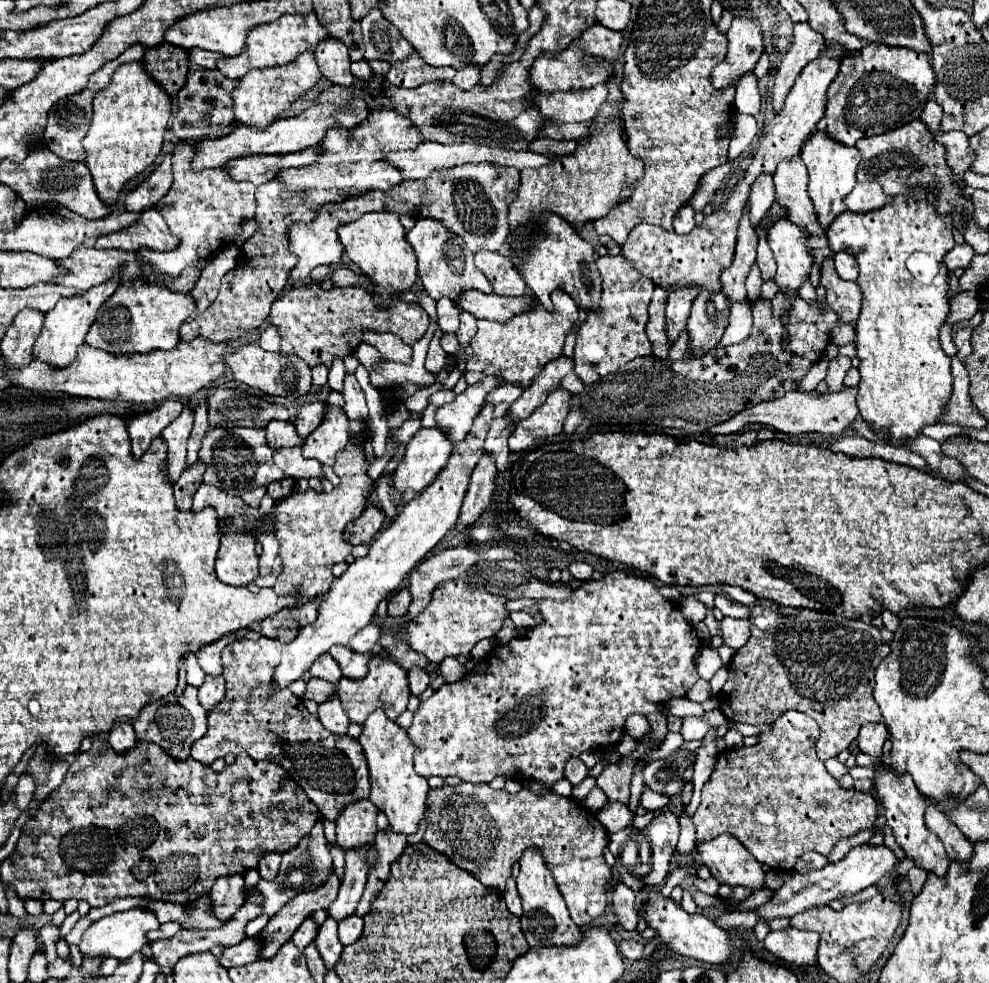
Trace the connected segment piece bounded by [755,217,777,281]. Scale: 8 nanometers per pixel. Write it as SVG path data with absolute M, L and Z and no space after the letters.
M764 217L763 220L759 223L759 226L755 228L755 232L758 235L758 245L757 245L757 258L756 262L761 271L761 277L763 281L770 280L774 278L777 265L774 259L774 256L767 244L767 226L768 220Z

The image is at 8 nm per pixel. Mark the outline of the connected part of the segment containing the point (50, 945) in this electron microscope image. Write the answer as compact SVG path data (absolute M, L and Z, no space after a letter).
M52 924L46 925L40 929L38 940L47 948L46 959L47 962L53 962L57 955L56 940L59 936L60 928Z

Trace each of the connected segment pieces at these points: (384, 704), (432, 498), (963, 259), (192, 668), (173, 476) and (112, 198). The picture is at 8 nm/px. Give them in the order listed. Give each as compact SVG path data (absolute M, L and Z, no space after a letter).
M371 658L369 662L369 674L367 678L363 678L361 682L349 682L347 678L341 678L341 682L337 684L337 696L341 700L343 710L349 716L349 722L363 726L367 716L381 708L387 718L395 720L399 714L403 714L407 710L407 702L409 702L409 686L407 686L407 672L397 666L393 660L389 658Z
M485 404L475 418L467 438L459 444L459 450L451 454L447 466L443 468L443 474L423 494L419 494L419 498L413 498L409 504L405 504L397 520L393 520L383 532L377 534L377 538L369 544L369 554L365 558L357 558L341 578L335 578L331 590L323 596L317 608L317 620L311 626L299 630L297 638L283 646L281 662L273 674L273 684L277 690L283 690L291 682L299 680L321 654L329 652L331 646L349 644L349 640L373 620L379 602L397 592L413 566L425 558L425 554L431 552L437 542L455 526L471 470L483 456L483 442L491 422L493 412Z
M957 244L953 250L949 250L949 252L945 254L945 264L947 264L947 268L949 268L951 272L957 270L957 268L967 270L967 268L971 266L971 258L973 258L971 246L967 246L967 244Z
M189 654L185 658L185 674L187 674L187 684L195 686L195 688L199 688L201 682L205 680L205 674L203 674L203 670L199 670L197 658L193 654Z
M185 406L181 416L163 430L161 438L167 444L167 468L165 474L171 484L175 484L185 470L185 456L187 456L187 438L193 426L193 410Z
M141 62L119 66L119 70L115 70L113 74L111 86L107 86L107 90L97 92L93 100L93 122L87 136L83 138L83 148L87 154L85 164L93 176L93 184L101 202L105 202L107 206L115 206L123 186L137 174L145 172L157 160L163 148L163 134L167 130L169 116L171 116L171 98L167 98L167 94L163 94L159 86L155 86L151 78L147 78L147 74L143 74Z

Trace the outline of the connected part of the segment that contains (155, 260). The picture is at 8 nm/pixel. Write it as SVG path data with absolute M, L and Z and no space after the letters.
M177 142L173 150L173 186L167 196L155 206L165 222L169 224L171 234L181 238L181 244L163 254L155 254L153 250L139 250L139 258L147 264L155 266L161 272L177 276L183 266L193 266L201 262L205 256L211 256L225 244L231 244L235 238L235 230L239 230L239 222L255 216L255 186L241 184L231 178L227 168L205 168L193 170L191 160L195 156L195 144Z

